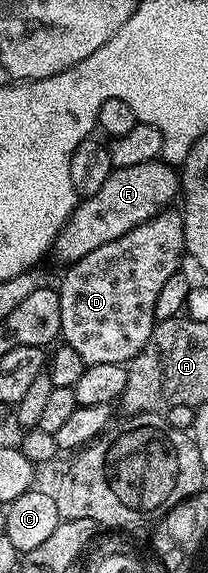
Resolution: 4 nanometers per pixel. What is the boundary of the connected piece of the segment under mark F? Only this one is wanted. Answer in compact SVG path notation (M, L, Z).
M158 160L147 164L131 164L131 168L114 168L95 196L80 199L53 241L52 249L57 250L65 264L77 262L87 252L119 240L127 232L139 228L158 214L166 213L173 201L178 201L181 179L178 171L168 161Z

